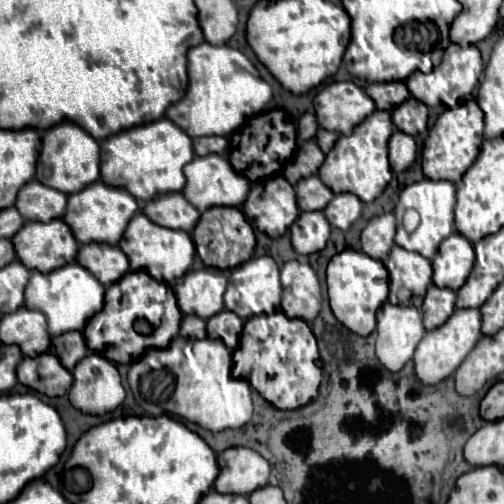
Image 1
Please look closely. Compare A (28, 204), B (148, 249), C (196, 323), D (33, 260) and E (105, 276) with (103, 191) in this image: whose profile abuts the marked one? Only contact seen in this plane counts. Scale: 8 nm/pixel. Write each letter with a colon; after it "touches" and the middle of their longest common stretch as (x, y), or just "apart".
A: touches (65, 206)
B: touches (126, 227)
C: apart
D: touches (71, 231)
E: touches (100, 242)

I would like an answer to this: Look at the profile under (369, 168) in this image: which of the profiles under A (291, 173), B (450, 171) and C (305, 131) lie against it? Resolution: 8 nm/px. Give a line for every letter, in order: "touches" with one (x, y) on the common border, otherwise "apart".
A: touches (321, 165)
B: apart
C: apart

